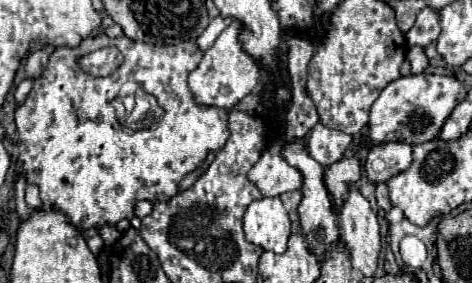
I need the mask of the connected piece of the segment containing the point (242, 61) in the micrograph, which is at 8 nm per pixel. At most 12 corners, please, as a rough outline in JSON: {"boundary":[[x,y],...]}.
{"boundary":[[232,22],[190,72],[198,104],[230,110],[258,86]]}

